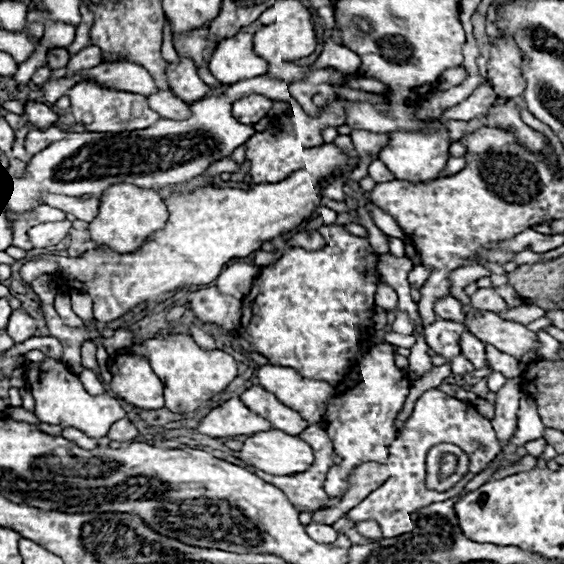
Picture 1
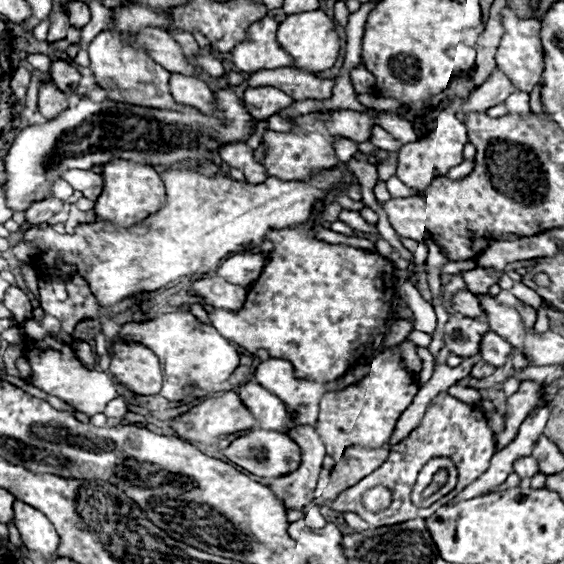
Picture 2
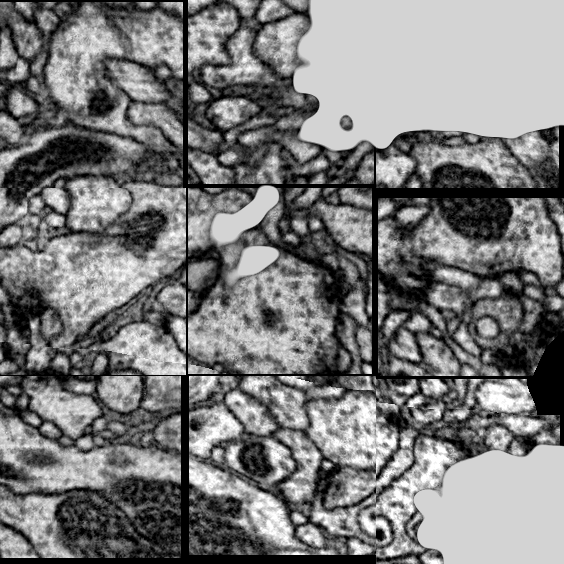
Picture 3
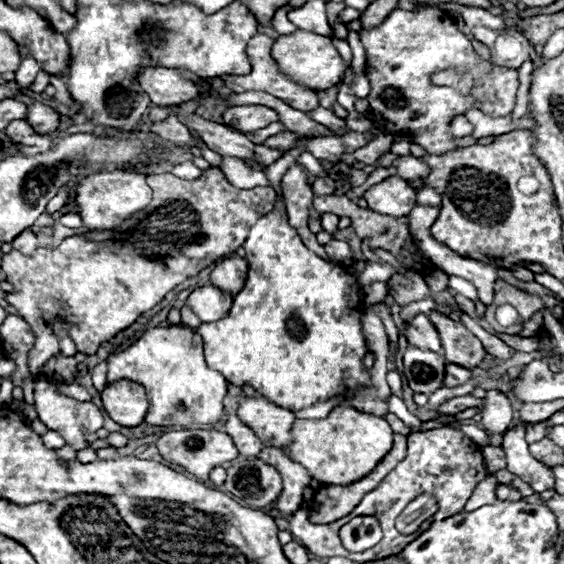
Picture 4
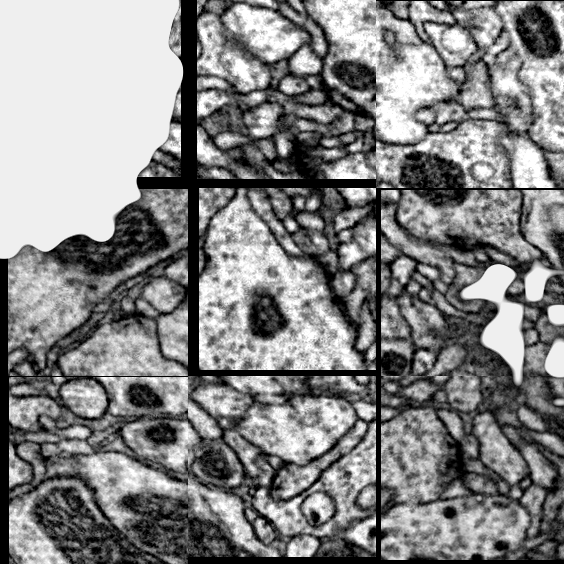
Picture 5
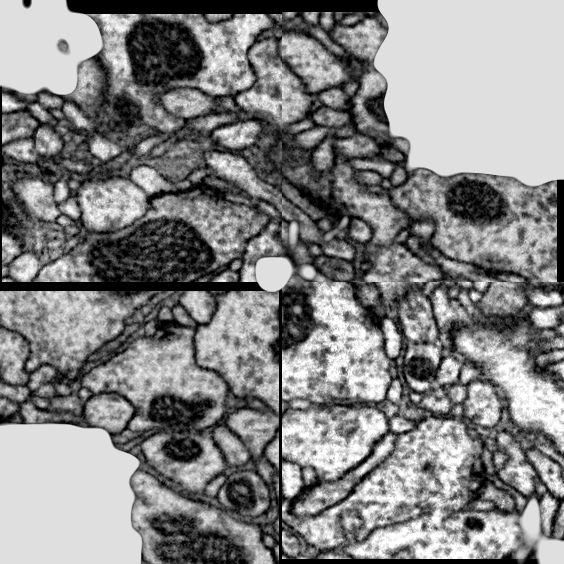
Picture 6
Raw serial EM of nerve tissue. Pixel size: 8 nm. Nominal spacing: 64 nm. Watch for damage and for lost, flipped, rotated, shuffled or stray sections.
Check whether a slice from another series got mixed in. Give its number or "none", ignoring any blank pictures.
none

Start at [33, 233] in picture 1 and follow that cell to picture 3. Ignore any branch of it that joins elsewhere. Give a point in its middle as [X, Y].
[12, 235]

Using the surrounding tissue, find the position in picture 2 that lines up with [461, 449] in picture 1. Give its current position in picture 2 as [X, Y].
[451, 462]

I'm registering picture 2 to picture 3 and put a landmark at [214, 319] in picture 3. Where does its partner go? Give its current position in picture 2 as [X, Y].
[261, 310]

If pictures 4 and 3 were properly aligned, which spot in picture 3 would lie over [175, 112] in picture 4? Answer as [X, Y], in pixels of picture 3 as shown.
[154, 115]

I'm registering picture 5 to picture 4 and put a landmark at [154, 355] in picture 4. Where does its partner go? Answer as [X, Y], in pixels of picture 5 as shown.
[109, 348]

